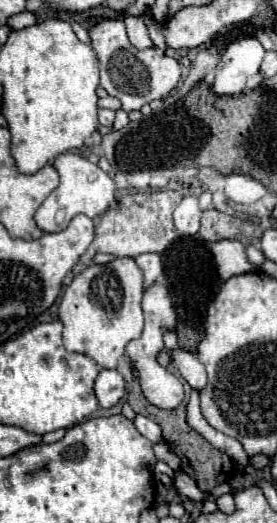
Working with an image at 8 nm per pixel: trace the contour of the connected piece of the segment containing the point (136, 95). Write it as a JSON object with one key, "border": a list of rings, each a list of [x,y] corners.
{"border":[[[102,19],[90,31],[92,47],[100,61],[100,85],[116,99],[120,99],[126,113],[140,109],[146,103],[166,97],[180,81],[180,63],[162,51],[136,49],[126,35],[126,25],[122,19]]]}

